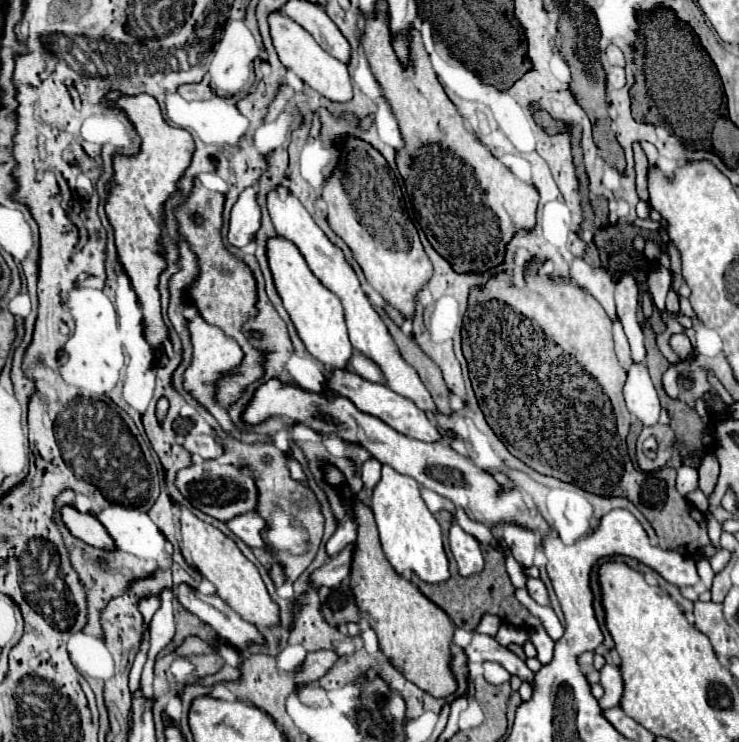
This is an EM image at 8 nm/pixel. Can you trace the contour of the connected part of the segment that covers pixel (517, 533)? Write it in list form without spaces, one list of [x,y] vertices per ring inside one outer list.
[[[499,523],[499,529],[501,529],[503,539],[509,545],[513,557],[517,559],[517,563],[521,567],[531,567],[535,549],[541,543],[539,535],[523,525],[517,525],[517,523]]]

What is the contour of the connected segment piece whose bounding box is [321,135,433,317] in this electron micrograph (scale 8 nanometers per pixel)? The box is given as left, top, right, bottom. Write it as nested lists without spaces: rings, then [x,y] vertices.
[[[353,135],[345,137],[341,143],[337,143],[341,151],[341,163],[333,169],[329,179],[323,185],[321,199],[327,203],[327,223],[329,227],[349,245],[355,261],[365,273],[365,279],[369,285],[381,293],[381,297],[399,309],[405,317],[413,317],[415,309],[415,293],[429,281],[433,269],[431,261],[423,251],[423,245],[419,241],[419,233],[411,219],[405,213],[405,205],[401,201],[401,189],[397,183],[397,175],[385,161],[385,157],[367,141],[357,139]]]

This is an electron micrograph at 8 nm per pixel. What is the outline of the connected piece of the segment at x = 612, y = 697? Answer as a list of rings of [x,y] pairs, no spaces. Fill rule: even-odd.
[[[605,665],[601,669],[601,685],[605,689],[605,695],[599,699],[599,705],[603,709],[611,709],[611,707],[619,707],[621,705],[621,697],[623,697],[623,679],[619,669]]]

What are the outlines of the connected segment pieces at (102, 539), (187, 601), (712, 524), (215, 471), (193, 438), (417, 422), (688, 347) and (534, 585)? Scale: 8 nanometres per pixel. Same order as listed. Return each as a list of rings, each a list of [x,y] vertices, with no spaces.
[[[65,505],[59,509],[59,517],[73,537],[99,549],[113,549],[113,539],[109,537],[107,529],[91,513],[81,513],[75,507]]]
[[[181,583],[177,587],[177,601],[191,611],[193,615],[197,615],[201,621],[205,621],[207,625],[213,627],[213,631],[227,639],[231,645],[245,649],[249,643],[263,641],[263,635],[259,633],[257,627],[253,627],[251,623],[243,621],[229,605],[225,605],[217,595],[205,595],[199,589]]]
[[[707,515],[707,527],[709,527],[709,539],[713,545],[719,545],[719,537],[721,537],[721,525],[715,521],[713,515]]]
[[[197,461],[175,475],[175,485],[179,493],[199,511],[219,519],[227,521],[229,517],[235,517],[237,513],[251,513],[255,509],[257,501],[257,489],[253,485],[253,477],[237,465],[217,465],[215,461]]]
[[[185,435],[183,449],[203,459],[217,459],[219,455],[223,455],[221,445],[211,435]]]
[[[331,369],[329,377],[327,377],[327,387],[347,399],[351,399],[355,403],[355,407],[363,413],[369,413],[381,421],[385,421],[389,427],[393,427],[395,431],[407,435],[407,437],[413,437],[413,439],[421,439],[421,441],[439,441],[441,435],[439,435],[439,429],[435,429],[431,425],[431,421],[427,419],[427,415],[417,409],[413,405],[413,401],[397,395],[393,389],[389,389],[387,385],[383,383],[371,383],[363,377],[359,377],[357,373],[351,373],[347,369]]]
[[[675,333],[675,335],[671,335],[669,345],[671,345],[671,349],[675,351],[675,355],[679,357],[679,361],[687,361],[687,359],[693,357],[693,351],[695,351],[695,349],[693,349],[691,339],[689,339],[685,333]]]
[[[527,579],[527,589],[529,595],[539,603],[539,605],[549,605],[549,595],[547,595],[547,587],[541,579]]]

